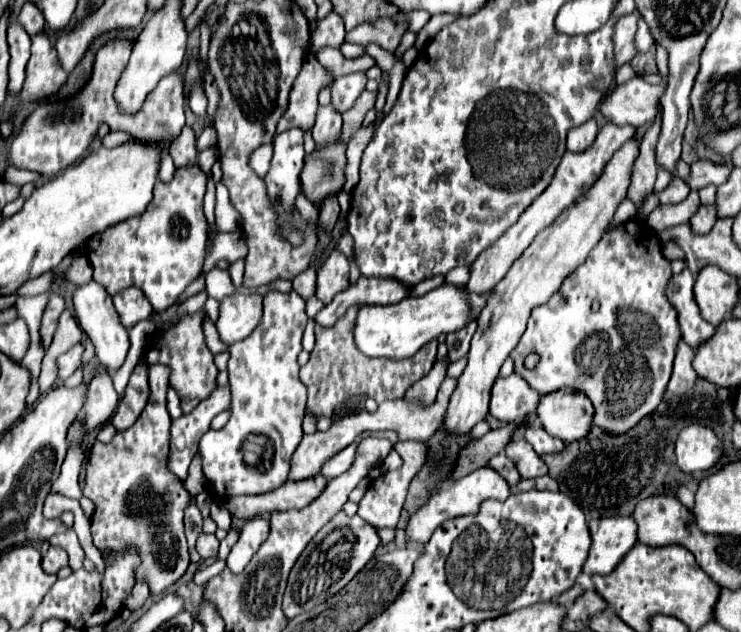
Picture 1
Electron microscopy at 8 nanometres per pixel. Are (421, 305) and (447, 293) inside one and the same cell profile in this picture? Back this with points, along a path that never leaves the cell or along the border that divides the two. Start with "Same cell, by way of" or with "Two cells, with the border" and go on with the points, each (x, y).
Same cell, by way of (435, 307)

